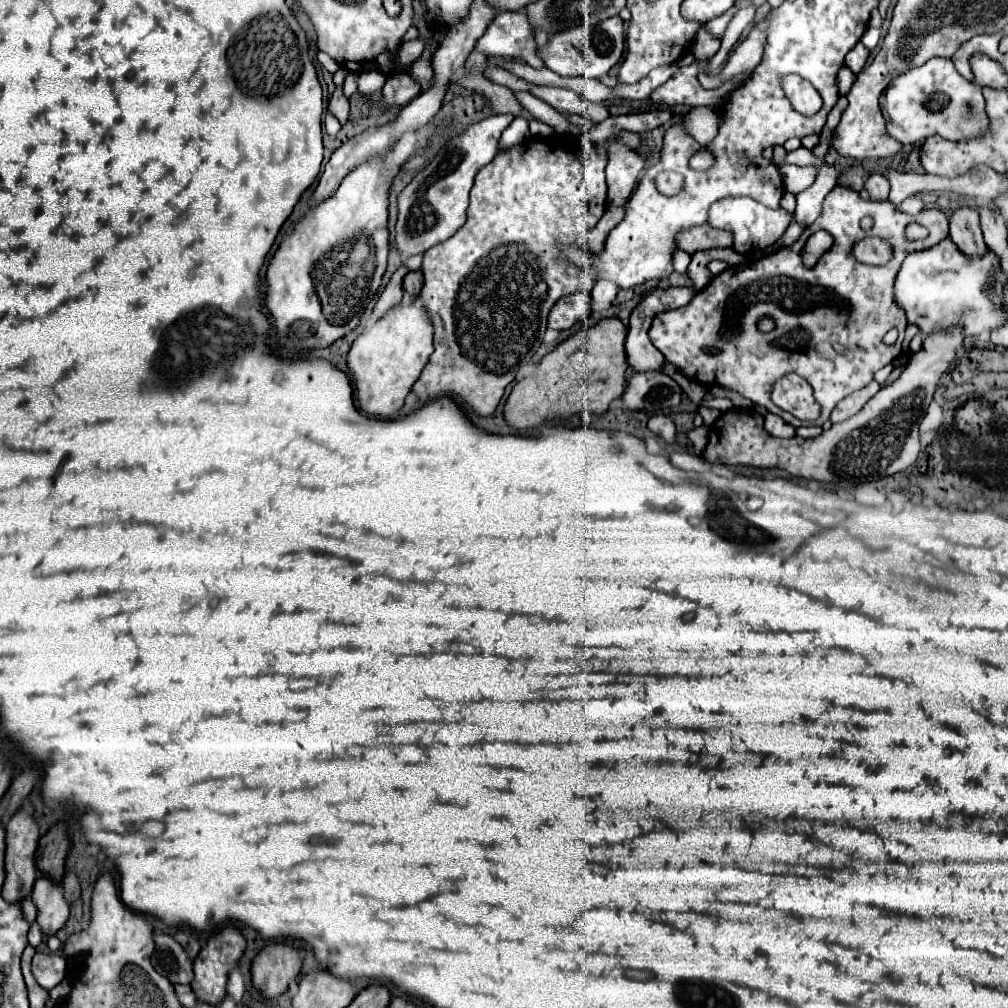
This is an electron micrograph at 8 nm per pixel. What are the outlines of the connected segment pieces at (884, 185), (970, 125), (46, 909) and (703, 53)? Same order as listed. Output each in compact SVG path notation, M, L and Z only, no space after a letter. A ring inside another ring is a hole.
M880 172L870 174L870 178L866 180L866 186L864 188L870 192L872 200L888 200L890 182L888 182L888 178L884 174L880 174Z
M932 58L924 66L910 68L896 76L884 92L882 112L886 114L886 134L904 148L934 134L958 142L974 140L988 132L986 104L980 86L962 78L948 58Z
M40 874L36 878L32 900L38 906L38 918L44 934L56 934L70 916L70 904L64 898L64 888L60 882L54 882L48 874Z
M706 26L700 28L694 44L692 44L692 54L696 60L708 60L712 58L720 48L720 38L714 36L712 32L708 32Z

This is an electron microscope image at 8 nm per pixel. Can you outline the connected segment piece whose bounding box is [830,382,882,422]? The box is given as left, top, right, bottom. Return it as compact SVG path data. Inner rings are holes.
M870 382L866 388L862 388L862 390L858 390L858 392L852 392L850 396L846 396L846 398L834 408L830 420L832 420L832 422L842 422L842 420L850 418L850 416L856 414L880 388L882 388L882 386L880 386L878 382Z

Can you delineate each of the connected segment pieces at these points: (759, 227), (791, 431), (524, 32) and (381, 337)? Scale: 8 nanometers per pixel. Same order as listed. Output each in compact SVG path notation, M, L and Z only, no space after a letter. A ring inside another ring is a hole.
M724 198L718 200L716 204L712 204L710 214L708 214L708 224L720 230L726 230L732 234L732 250L746 254L752 250L764 250L774 246L774 242L784 234L784 230L788 228L792 216L782 210L782 208L766 208L764 204L758 204L752 198Z
M770 412L766 414L764 428L766 428L766 432L768 432L770 436L774 436L774 438L792 438L792 436L796 436L796 428L794 428L794 426L786 424L780 416L770 414Z
M498 12L488 32L476 42L476 50L488 58L520 58L532 68L544 66L536 56L534 30L522 12Z
M412 302L408 306L400 304L376 324L368 326L348 352L348 368L354 376L358 410L372 418L394 420L432 352L432 326L422 306L416 308Z

